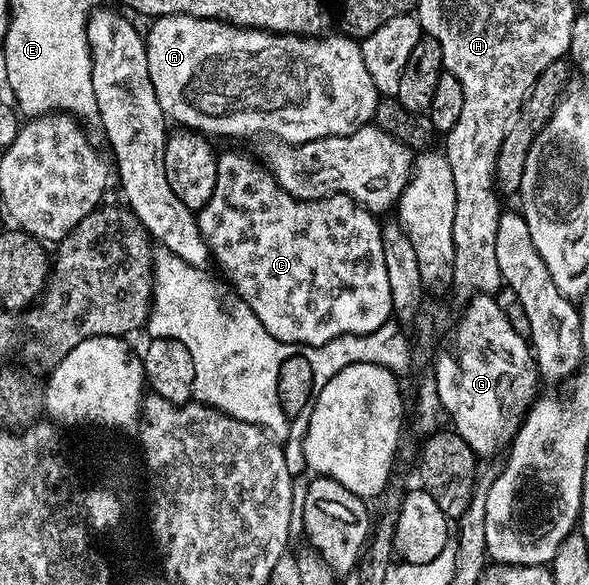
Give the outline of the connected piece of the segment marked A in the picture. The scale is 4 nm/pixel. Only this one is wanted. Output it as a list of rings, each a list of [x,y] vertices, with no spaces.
[[[159,16],[144,33],[147,48],[147,70],[151,70],[151,86],[155,86],[155,98],[159,98],[159,106],[166,117],[173,120],[174,125],[185,130],[192,130],[213,136],[274,136],[272,139],[286,144],[302,144],[318,140],[324,136],[350,136],[355,130],[366,127],[374,119],[379,93],[375,82],[371,80],[361,53],[360,43],[348,34],[341,36],[291,36],[280,32],[262,32],[260,28],[239,28],[235,24],[227,24],[224,20],[204,20],[194,16]]]

